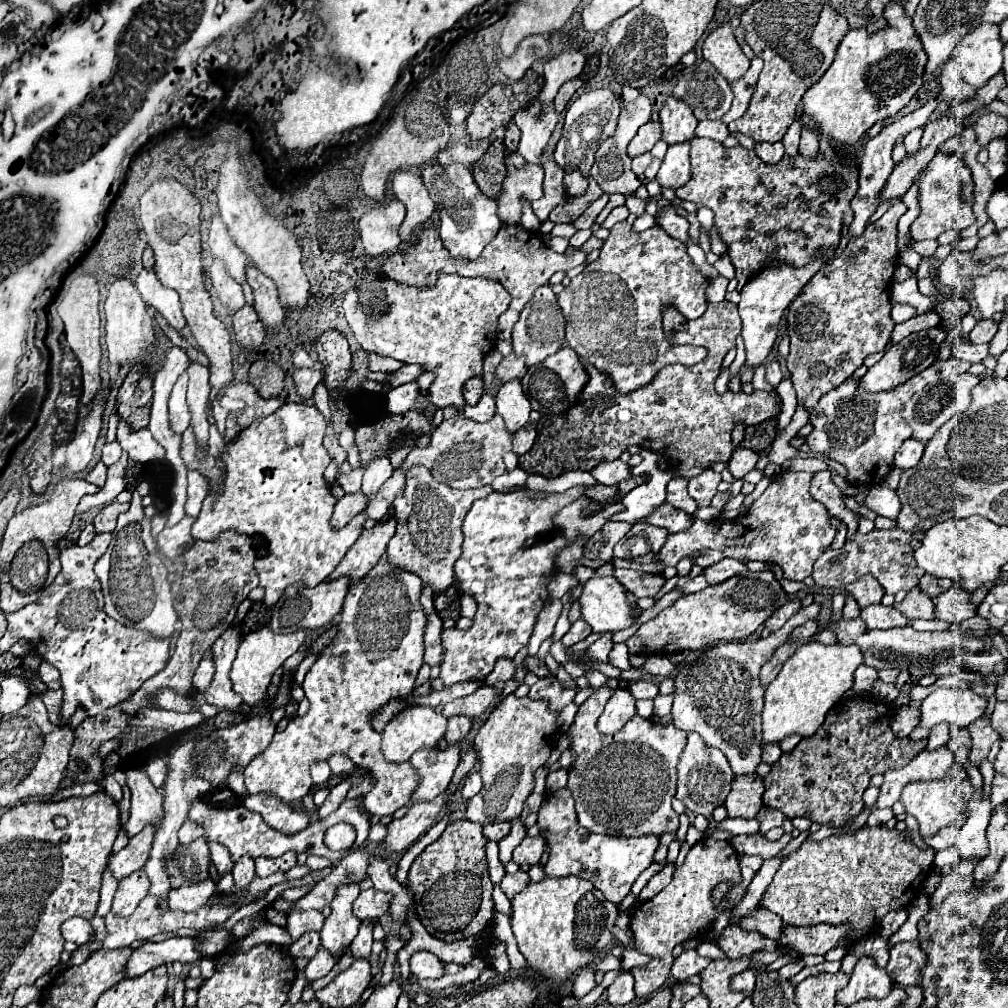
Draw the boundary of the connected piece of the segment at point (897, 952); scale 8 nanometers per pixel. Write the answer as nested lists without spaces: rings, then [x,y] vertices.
[[[918,941],[898,943],[890,949],[888,975],[898,985],[918,985],[922,981],[922,969],[928,961],[928,955],[920,947]]]

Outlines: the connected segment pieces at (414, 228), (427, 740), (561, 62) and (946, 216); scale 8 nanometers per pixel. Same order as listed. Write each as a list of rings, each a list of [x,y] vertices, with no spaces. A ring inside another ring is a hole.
[[[396,173],[392,177],[392,187],[396,197],[406,205],[406,217],[400,225],[400,237],[404,243],[412,243],[416,233],[424,225],[428,225],[432,213],[436,211],[436,205],[430,199],[424,181],[418,173]]]
[[[414,705],[396,715],[382,733],[382,753],[386,761],[404,763],[420,749],[432,749],[444,737],[448,719],[430,707]]]
[[[562,51],[558,57],[548,59],[544,63],[544,89],[538,97],[540,105],[548,105],[566,81],[576,79],[582,73],[584,65],[586,57],[578,51]]]
[[[942,151],[936,153],[936,157],[928,163],[928,173],[920,179],[920,217],[912,223],[912,239],[936,239],[942,231],[956,229],[962,231],[974,223],[972,213],[972,173],[968,171],[968,165],[960,159],[958,153],[944,155]]]

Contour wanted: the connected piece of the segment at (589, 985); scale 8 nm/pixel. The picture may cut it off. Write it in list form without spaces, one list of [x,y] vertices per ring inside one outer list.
[[[584,969],[578,973],[576,977],[576,983],[574,983],[574,991],[572,995],[576,997],[584,997],[588,991],[592,991],[596,987],[596,981],[594,981],[594,971],[592,969]]]

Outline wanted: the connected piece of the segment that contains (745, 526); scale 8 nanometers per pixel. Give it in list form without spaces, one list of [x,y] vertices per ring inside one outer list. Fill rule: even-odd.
[[[782,471],[782,475],[774,477],[768,489],[754,501],[748,515],[728,523],[722,519],[694,519],[688,531],[668,535],[656,561],[672,567],[686,555],[698,555],[700,567],[708,567],[724,557],[734,557],[738,561],[772,561],[782,569],[786,579],[804,581],[812,575],[814,561],[830,547],[836,533],[828,523],[830,515],[826,507],[810,495],[810,479],[812,473]]]

